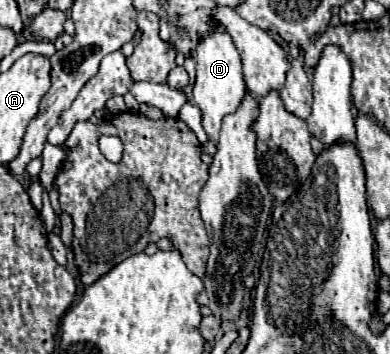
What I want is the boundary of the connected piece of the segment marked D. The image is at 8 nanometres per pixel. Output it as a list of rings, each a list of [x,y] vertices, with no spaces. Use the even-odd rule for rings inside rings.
[[[213,22],[211,34],[199,42],[195,62],[197,62],[197,82],[193,86],[193,104],[201,110],[201,124],[207,132],[209,140],[217,144],[223,116],[237,112],[245,98],[247,88],[243,82],[241,58],[239,58],[235,46],[231,44],[231,36],[227,36],[227,32],[223,32],[223,28]]]

